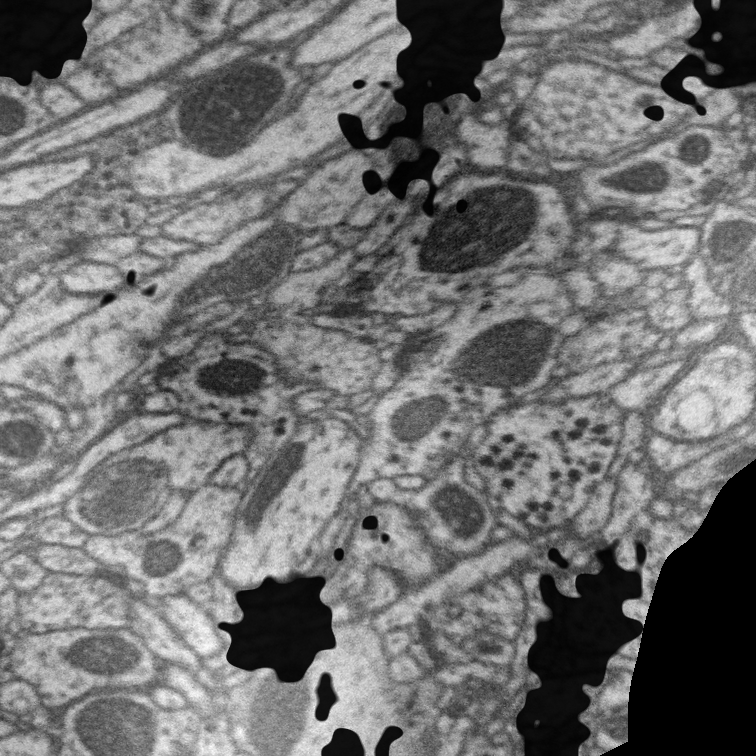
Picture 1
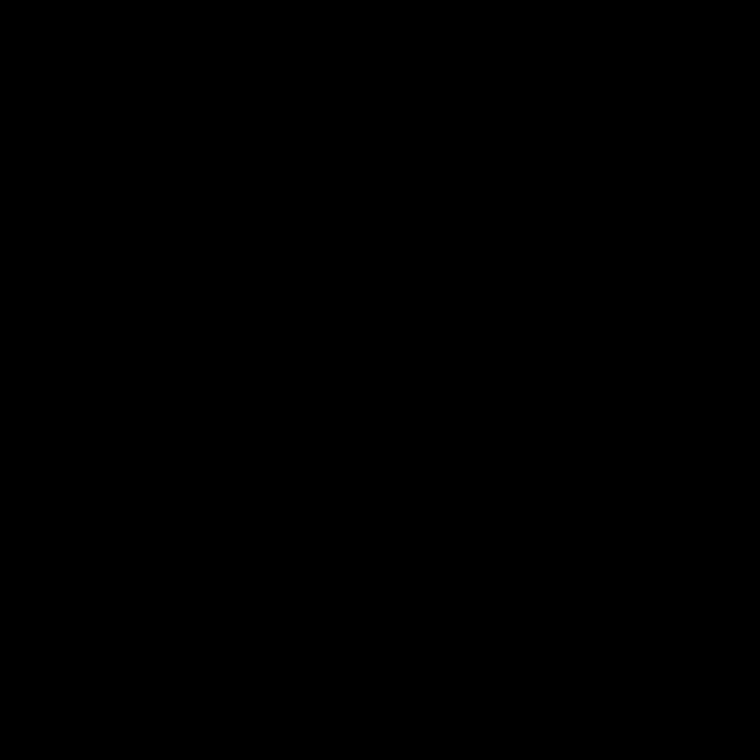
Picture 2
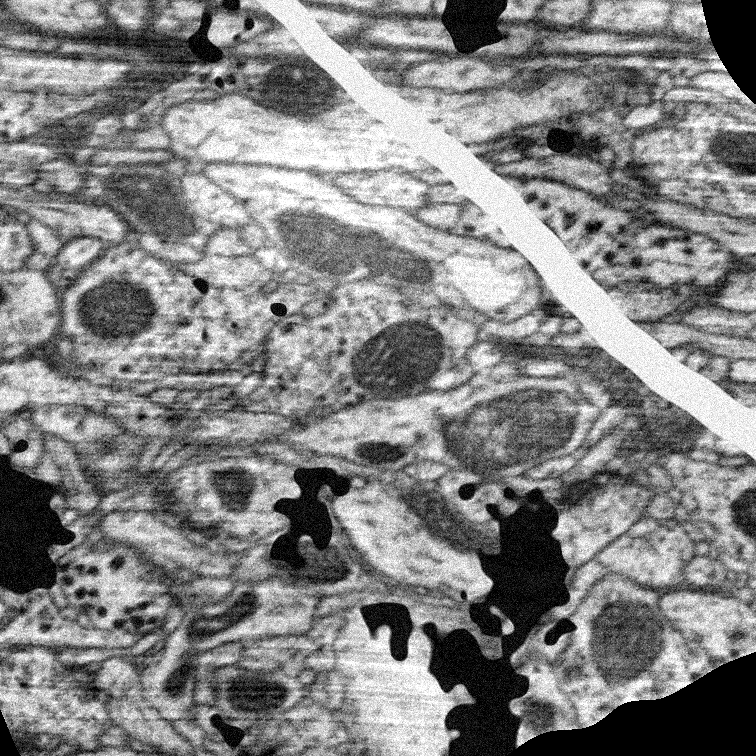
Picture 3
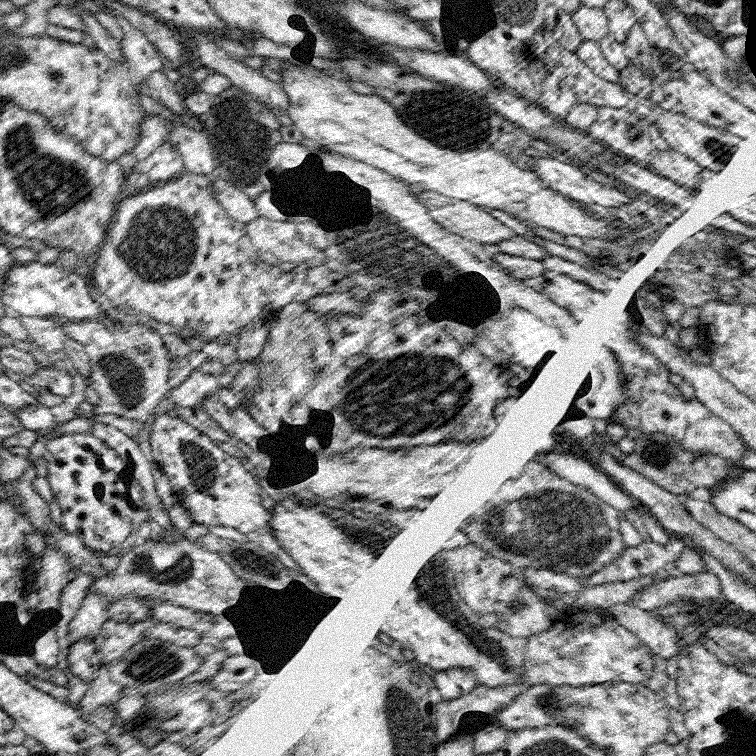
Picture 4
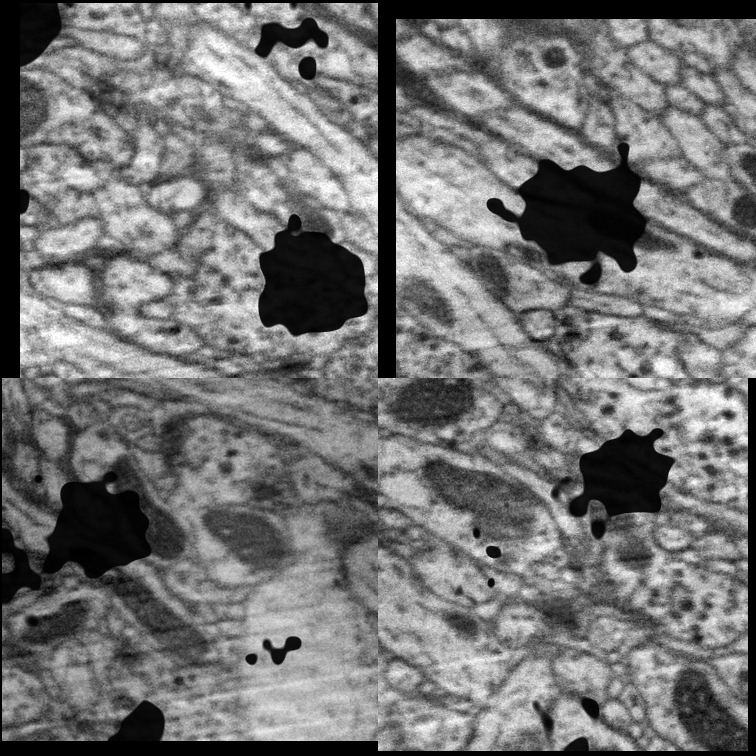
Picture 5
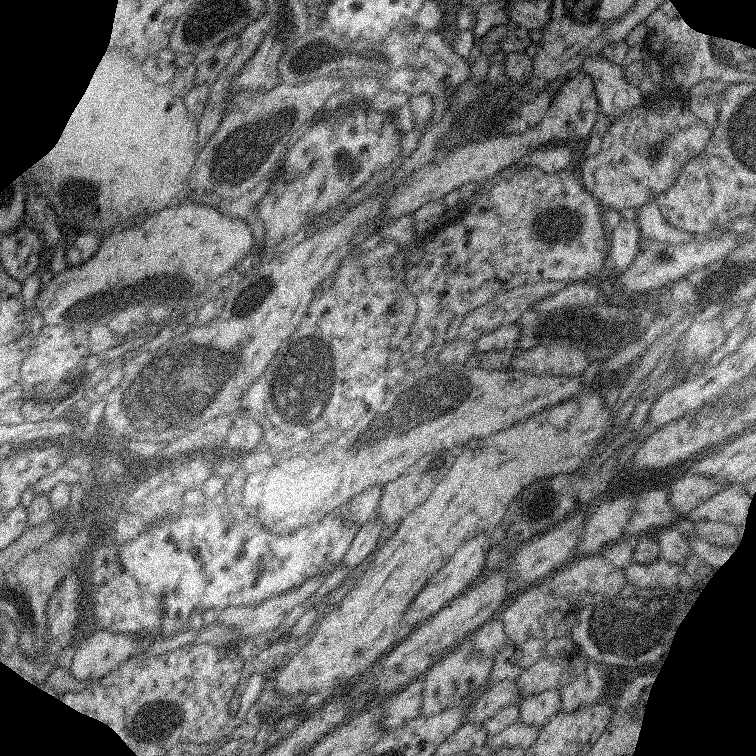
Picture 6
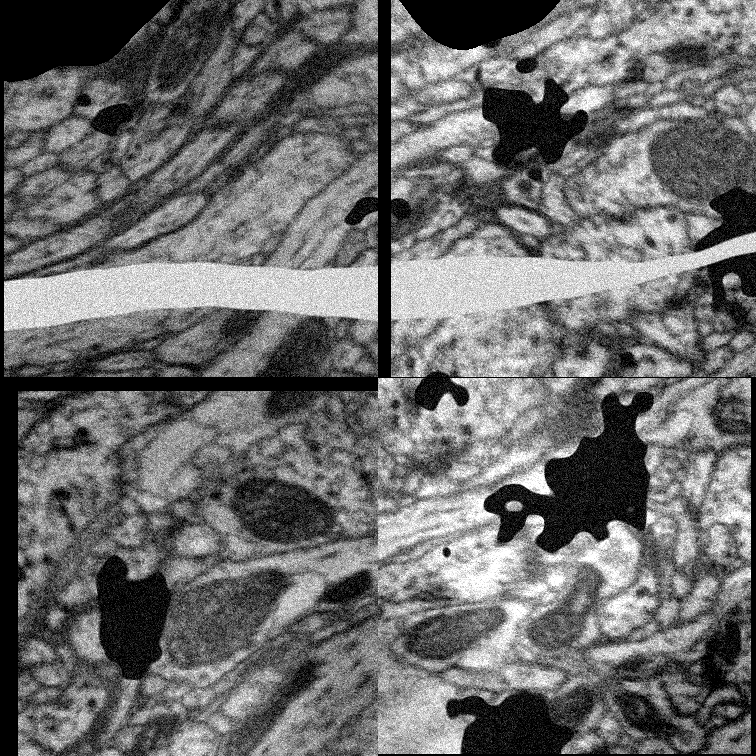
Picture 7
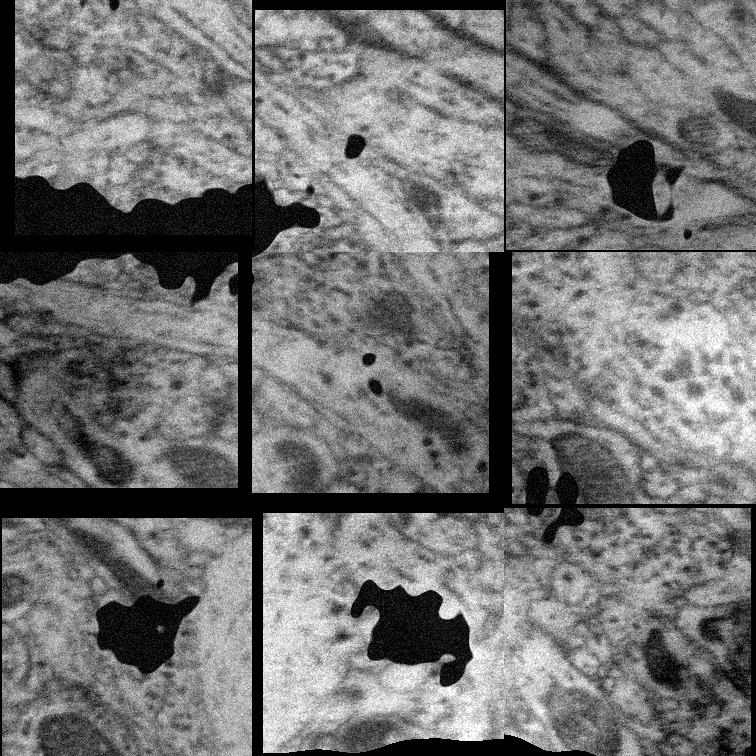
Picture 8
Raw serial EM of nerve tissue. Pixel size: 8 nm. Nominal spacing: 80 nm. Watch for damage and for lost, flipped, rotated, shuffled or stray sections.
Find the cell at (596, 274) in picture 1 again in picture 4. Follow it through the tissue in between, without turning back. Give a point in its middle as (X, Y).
(47, 335)

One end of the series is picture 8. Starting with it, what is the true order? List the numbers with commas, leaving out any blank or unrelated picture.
8, 5, 7, 6, 3, 4, 1

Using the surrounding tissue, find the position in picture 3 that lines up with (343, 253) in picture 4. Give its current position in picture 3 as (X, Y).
(306, 265)

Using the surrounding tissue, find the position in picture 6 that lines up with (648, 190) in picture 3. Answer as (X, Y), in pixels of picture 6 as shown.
(210, 633)

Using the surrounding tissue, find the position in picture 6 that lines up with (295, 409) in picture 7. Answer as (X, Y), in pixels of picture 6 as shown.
(393, 406)

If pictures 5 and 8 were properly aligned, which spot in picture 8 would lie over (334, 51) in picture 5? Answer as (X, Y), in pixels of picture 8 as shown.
(272, 15)

